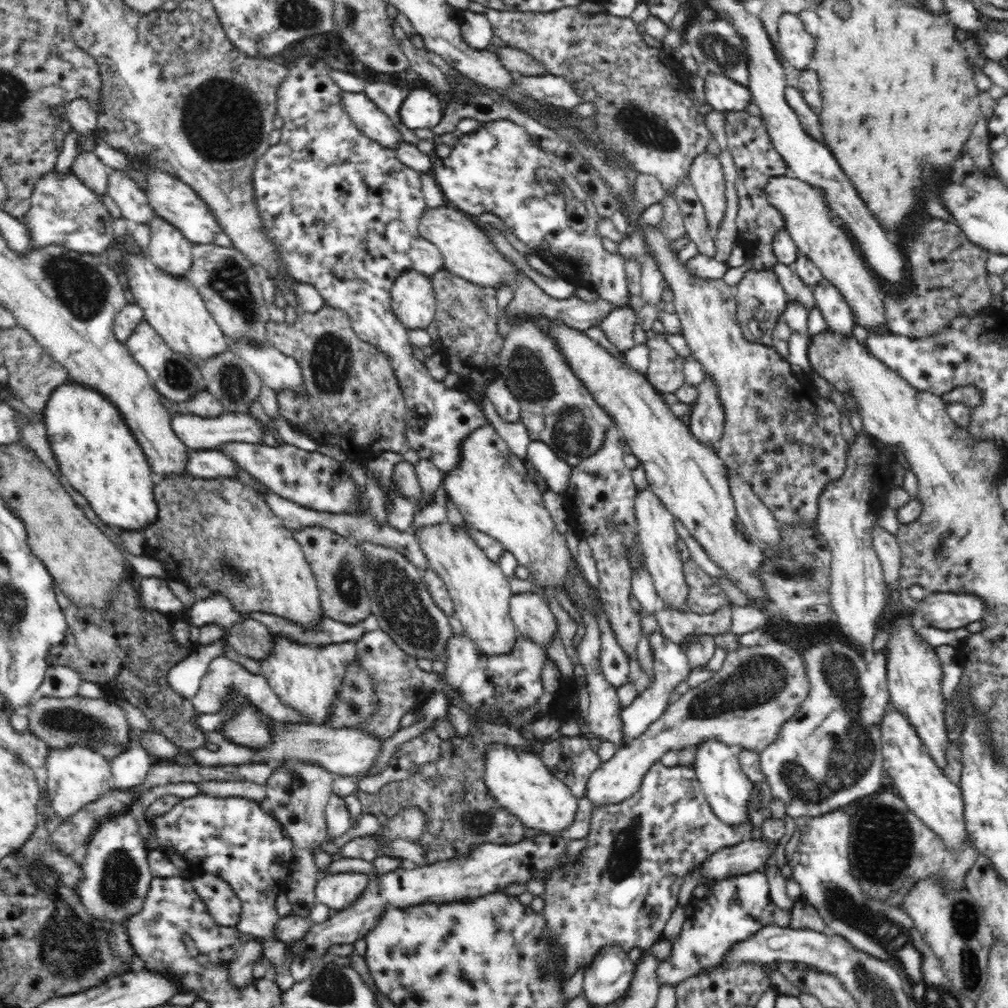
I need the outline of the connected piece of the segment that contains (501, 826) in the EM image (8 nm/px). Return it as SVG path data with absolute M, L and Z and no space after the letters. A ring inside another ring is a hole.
M476 718L476 722L469 726L468 735L460 737L456 734L443 741L439 746L441 755L437 761L421 764L410 778L385 784L376 794L368 794L360 789L353 792L361 802L362 814L376 816L384 826L404 810L420 809L428 819L428 826L417 844L426 849L424 858L428 865L472 854L476 846L486 842L511 844L526 840L526 828L520 818L499 804L483 780L485 756L478 740L492 738L492 734L494 744L506 743L520 751L536 753L531 738L518 728L507 723L502 726L502 722L501 726L496 726L496 721Z

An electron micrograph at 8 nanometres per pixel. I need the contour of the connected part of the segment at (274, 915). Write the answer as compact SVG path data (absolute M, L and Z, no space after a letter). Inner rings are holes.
M199 793L191 798L183 798L166 814L154 816L151 821L152 833L164 849L174 851L188 859L191 864L199 864L202 872L214 874L230 884L241 904L241 914L237 928L243 934L250 934L253 938L260 938L262 953L270 961L275 974L275 983L281 992L290 990L294 977L290 966L294 960L290 944L274 937L274 928L280 916L276 911L275 900L284 892L284 882L289 869L288 862L293 858L293 843L286 830L275 817L262 809L256 801L235 796L214 797Z

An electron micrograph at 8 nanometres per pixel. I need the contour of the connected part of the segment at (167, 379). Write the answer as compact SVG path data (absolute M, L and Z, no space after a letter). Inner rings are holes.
M146 320L140 322L134 333L129 336L125 346L128 348L134 361L142 366L142 369L148 374L150 382L160 395L175 403L186 402L192 399L198 392L206 391L206 383L202 377L199 366L194 362L186 361L180 358L170 346L158 335L154 327Z

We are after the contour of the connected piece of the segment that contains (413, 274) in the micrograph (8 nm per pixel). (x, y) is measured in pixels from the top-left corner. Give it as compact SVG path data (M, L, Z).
M414 269L401 272L394 281L391 307L406 329L426 329L435 320L437 300L430 277Z

